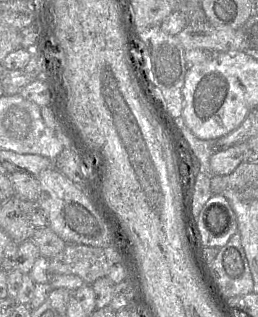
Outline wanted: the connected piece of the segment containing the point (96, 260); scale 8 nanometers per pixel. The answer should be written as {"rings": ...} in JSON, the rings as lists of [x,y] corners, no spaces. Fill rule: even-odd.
{"rings":[[[66,244],[60,253],[48,259],[54,274],[76,275],[88,285],[108,274],[104,248]]]}

